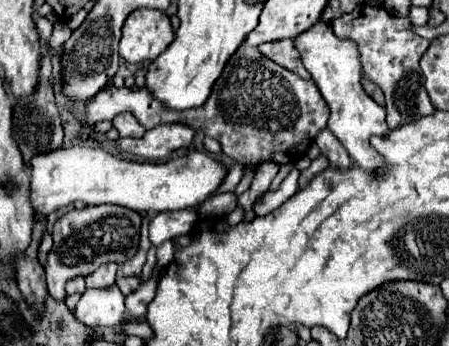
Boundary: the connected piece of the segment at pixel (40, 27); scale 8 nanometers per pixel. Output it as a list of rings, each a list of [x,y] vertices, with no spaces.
[[[39,17],[35,21],[36,29],[39,33],[39,39],[42,44],[42,48],[45,47],[45,41],[47,41],[52,35],[54,25],[48,21],[45,17]]]

